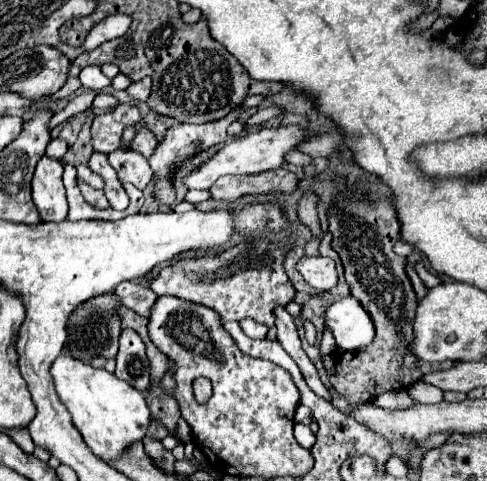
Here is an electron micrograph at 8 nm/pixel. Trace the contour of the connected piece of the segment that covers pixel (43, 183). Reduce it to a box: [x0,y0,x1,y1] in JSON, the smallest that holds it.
[32,156,68,222]

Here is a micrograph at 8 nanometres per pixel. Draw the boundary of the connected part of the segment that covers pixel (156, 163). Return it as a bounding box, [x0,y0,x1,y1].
[150,116,232,206]

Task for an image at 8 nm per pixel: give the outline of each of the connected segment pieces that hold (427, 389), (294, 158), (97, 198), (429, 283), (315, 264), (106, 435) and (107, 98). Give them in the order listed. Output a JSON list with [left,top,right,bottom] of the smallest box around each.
[[408,384,444,404],[284,150,310,166],[78,178,110,208],[416,262,440,288],[298,256,338,292],[50,354,150,462],[92,92,120,108]]

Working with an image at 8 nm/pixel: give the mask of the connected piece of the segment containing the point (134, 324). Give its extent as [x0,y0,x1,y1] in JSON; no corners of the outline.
[120,308,150,344]

